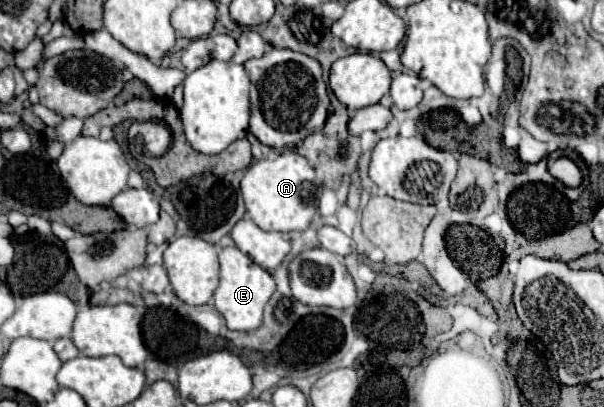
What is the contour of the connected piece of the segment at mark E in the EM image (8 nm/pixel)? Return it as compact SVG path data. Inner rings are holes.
M237 246L223 248L219 252L219 262L221 262L221 280L215 290L213 304L227 320L227 328L229 330L255 330L255 328L259 328L261 320L263 320L263 306L267 304L267 300L276 290L273 272L263 270L247 254L243 254Z

